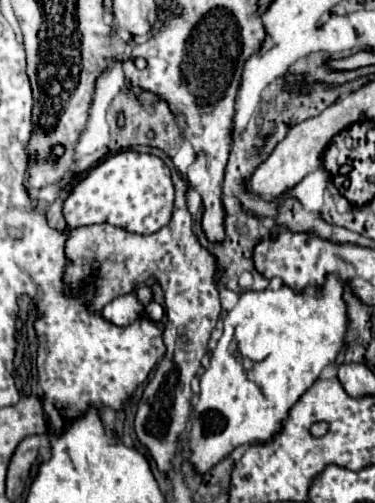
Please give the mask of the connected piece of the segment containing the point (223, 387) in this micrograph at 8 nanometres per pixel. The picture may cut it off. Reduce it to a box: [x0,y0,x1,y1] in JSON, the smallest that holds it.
[186,273,348,475]

